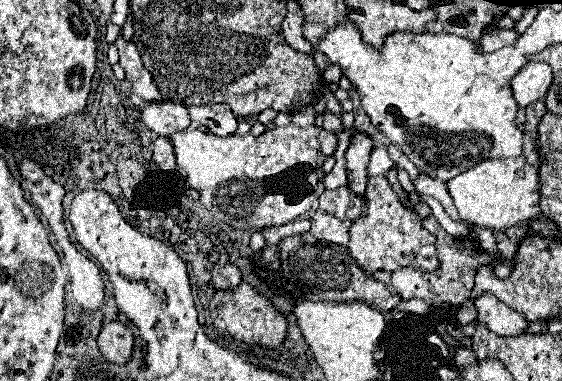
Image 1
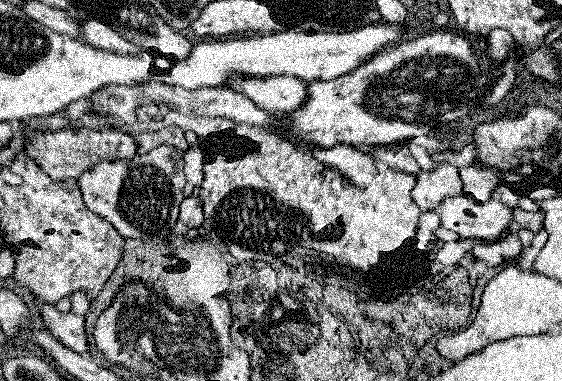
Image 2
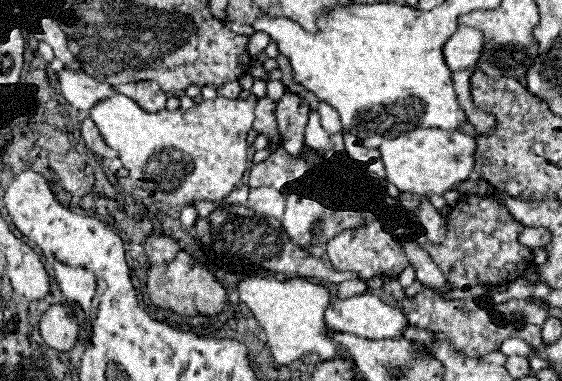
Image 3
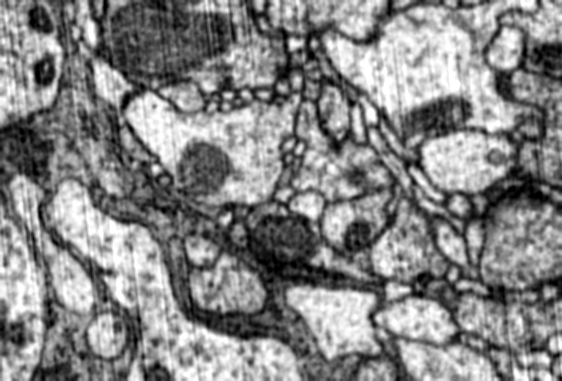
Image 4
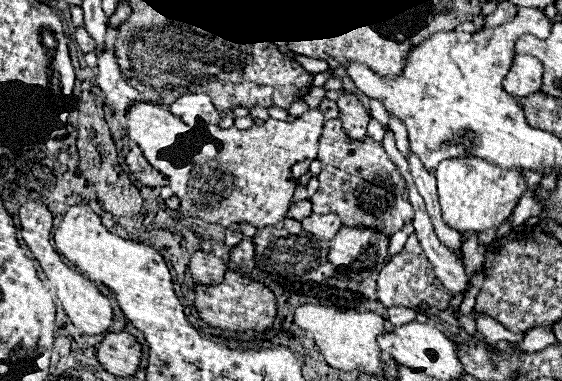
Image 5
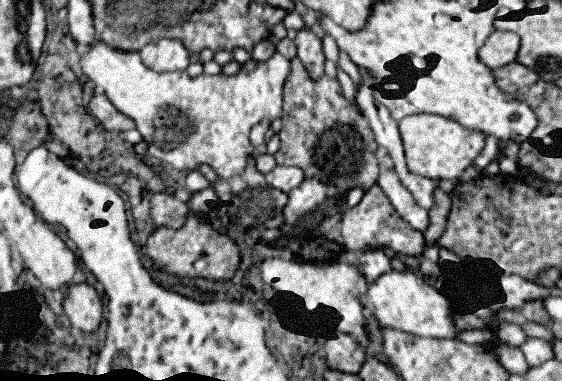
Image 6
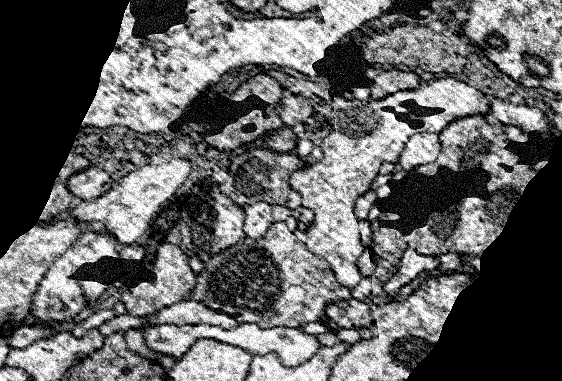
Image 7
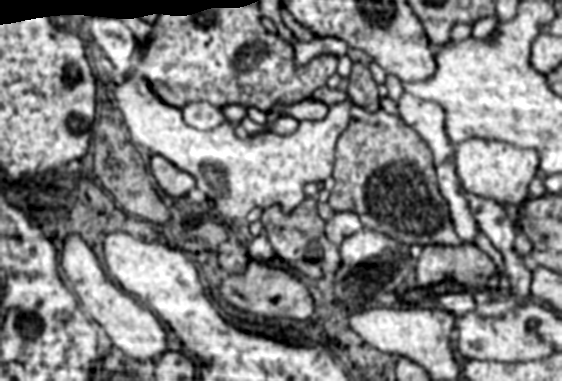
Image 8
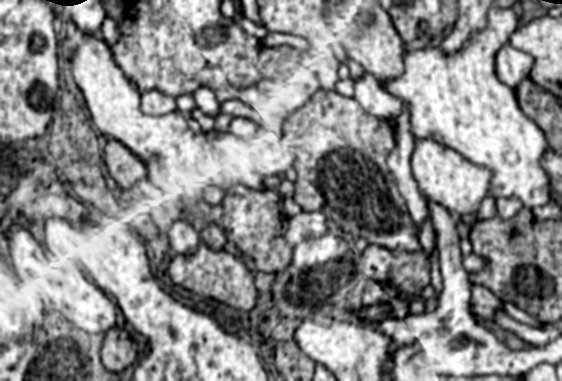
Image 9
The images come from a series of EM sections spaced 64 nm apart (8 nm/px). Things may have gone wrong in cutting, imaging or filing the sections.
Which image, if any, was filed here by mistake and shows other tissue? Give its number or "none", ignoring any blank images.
2

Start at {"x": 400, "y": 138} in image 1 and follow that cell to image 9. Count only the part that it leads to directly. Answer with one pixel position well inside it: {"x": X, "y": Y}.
{"x": 460, "y": 102}

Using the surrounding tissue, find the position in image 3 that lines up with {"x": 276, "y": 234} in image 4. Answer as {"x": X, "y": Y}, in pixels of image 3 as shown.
{"x": 235, "y": 230}

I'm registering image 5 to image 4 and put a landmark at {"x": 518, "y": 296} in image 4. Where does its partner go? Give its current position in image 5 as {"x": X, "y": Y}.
{"x": 509, "y": 337}

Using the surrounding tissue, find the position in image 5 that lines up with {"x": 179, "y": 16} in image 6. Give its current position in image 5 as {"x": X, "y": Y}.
{"x": 206, "y": 70}

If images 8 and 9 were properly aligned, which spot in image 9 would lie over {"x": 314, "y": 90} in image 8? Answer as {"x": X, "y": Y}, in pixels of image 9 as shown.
{"x": 263, "y": 82}

